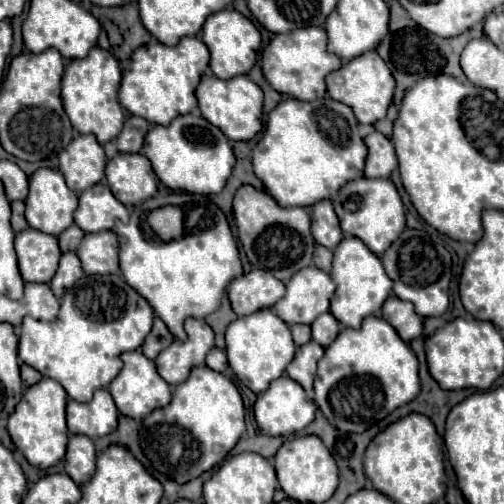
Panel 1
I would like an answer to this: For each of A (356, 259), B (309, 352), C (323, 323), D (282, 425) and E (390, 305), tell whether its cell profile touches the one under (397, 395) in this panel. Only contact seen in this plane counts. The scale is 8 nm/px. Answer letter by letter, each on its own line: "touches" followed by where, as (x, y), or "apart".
A: touches (361, 323)
B: touches (315, 372)
C: touches (333, 339)
D: touches (315, 404)
E: touches (394, 329)

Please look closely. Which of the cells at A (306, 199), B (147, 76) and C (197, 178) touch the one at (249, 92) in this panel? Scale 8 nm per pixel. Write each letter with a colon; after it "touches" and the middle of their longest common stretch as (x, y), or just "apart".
A: touches (263, 125)
B: touches (196, 88)
C: touches (215, 126)

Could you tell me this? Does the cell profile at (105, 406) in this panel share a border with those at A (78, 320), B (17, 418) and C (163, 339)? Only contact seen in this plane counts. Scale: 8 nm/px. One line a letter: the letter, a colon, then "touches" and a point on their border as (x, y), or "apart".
A: touches (90, 398)
B: touches (65, 416)
C: apart

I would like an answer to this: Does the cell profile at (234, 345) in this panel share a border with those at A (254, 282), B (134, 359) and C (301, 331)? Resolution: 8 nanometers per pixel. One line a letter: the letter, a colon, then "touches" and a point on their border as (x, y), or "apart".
A: touches (255, 311)
B: apart
C: touches (292, 337)

